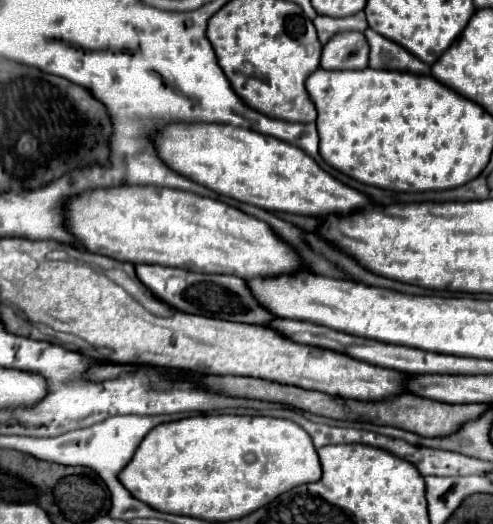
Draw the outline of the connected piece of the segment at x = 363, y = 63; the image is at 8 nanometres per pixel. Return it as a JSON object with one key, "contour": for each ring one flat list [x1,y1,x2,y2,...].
{"contour":[[340,32,322,48,322,68,362,70,368,66,368,42,362,32]]}

